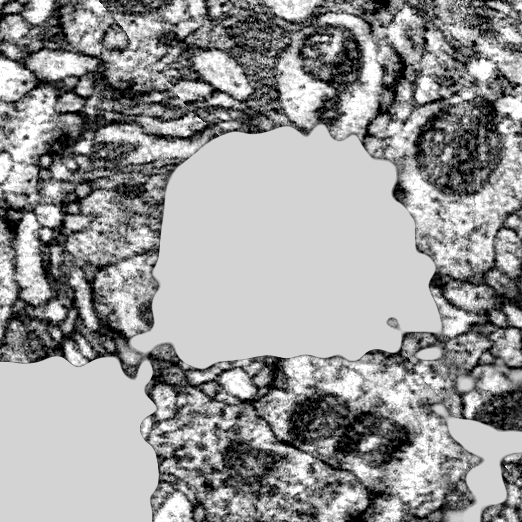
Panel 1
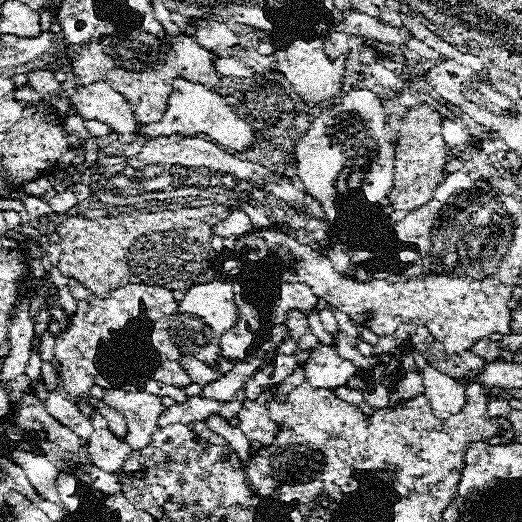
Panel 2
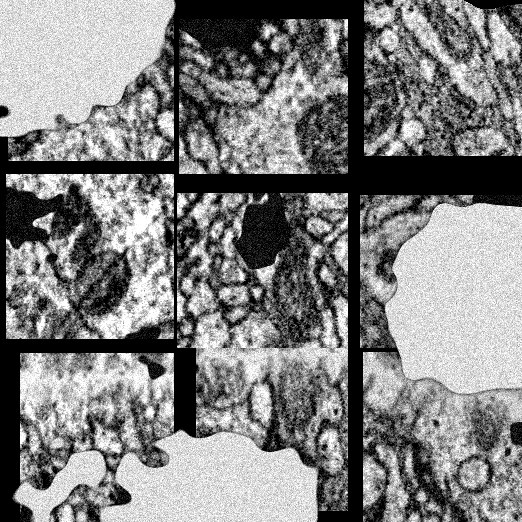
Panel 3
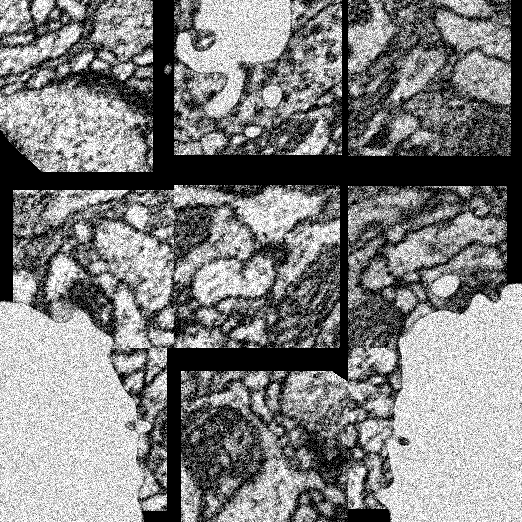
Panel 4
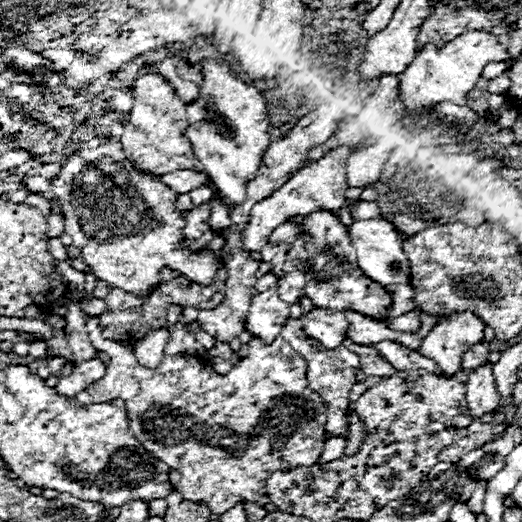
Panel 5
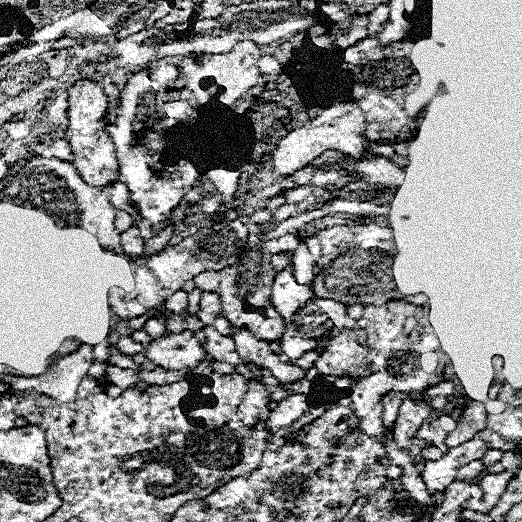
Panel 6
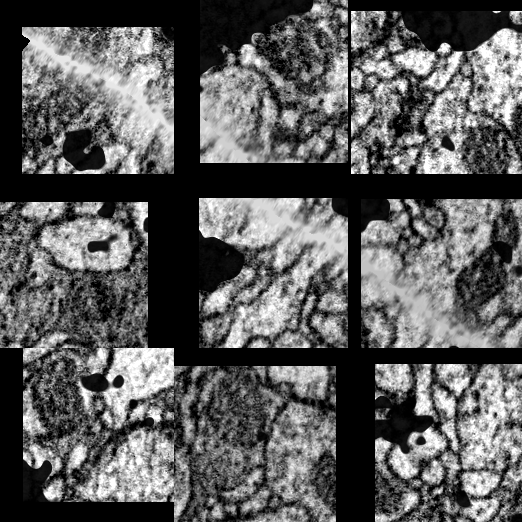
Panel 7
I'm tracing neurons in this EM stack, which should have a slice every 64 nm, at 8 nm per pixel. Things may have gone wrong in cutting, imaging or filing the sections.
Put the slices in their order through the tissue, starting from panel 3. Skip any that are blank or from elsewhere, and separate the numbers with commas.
3, 1, 6, 2, 4, 5, 7

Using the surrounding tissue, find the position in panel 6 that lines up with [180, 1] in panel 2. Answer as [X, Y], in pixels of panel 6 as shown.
[353, 17]

